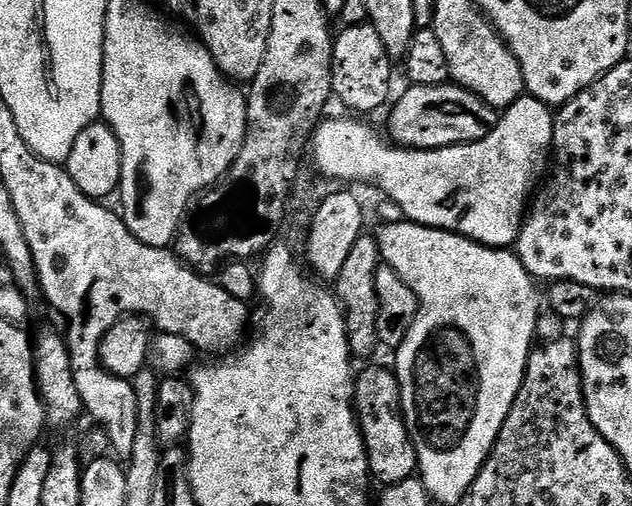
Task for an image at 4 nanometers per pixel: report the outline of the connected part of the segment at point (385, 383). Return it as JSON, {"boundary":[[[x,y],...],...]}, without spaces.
{"boundary":[[[373,365],[356,374],[353,387],[353,407],[357,411],[357,425],[365,440],[365,450],[369,460],[369,472],[374,478],[382,481],[382,486],[398,485],[418,472],[417,452],[413,446],[413,434],[405,426],[405,413],[401,410],[401,388],[397,382],[397,374],[392,368],[380,369]]]}

